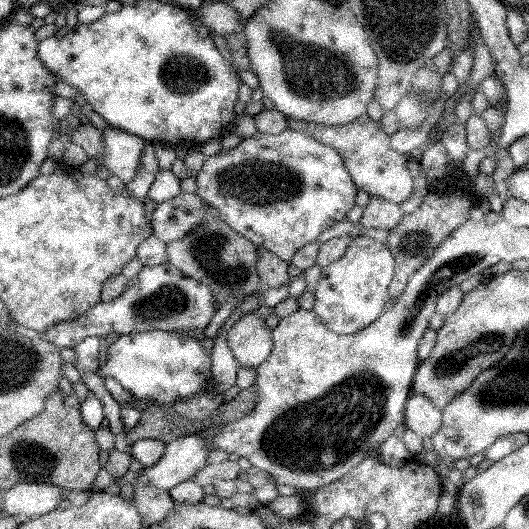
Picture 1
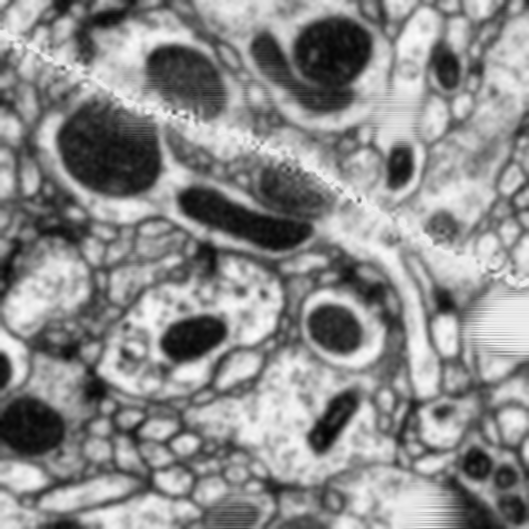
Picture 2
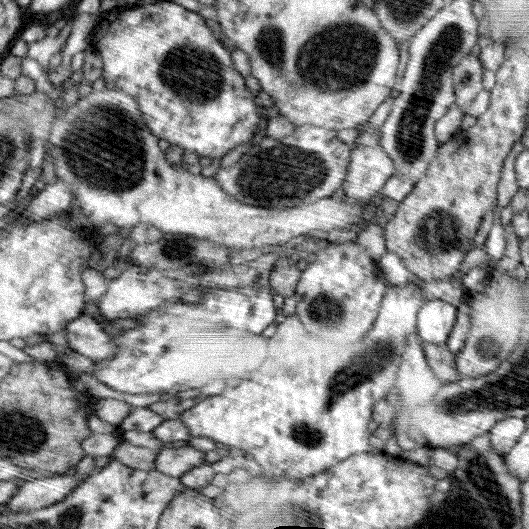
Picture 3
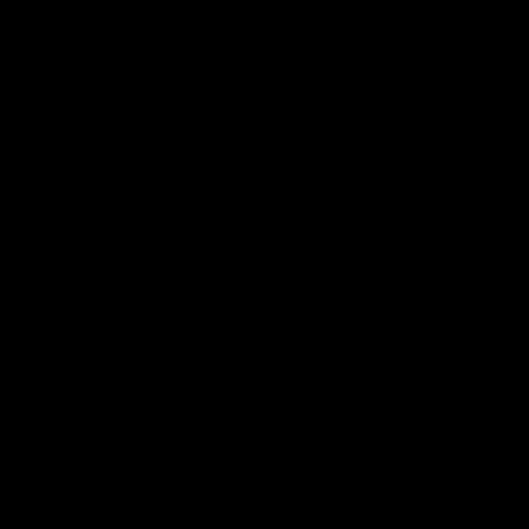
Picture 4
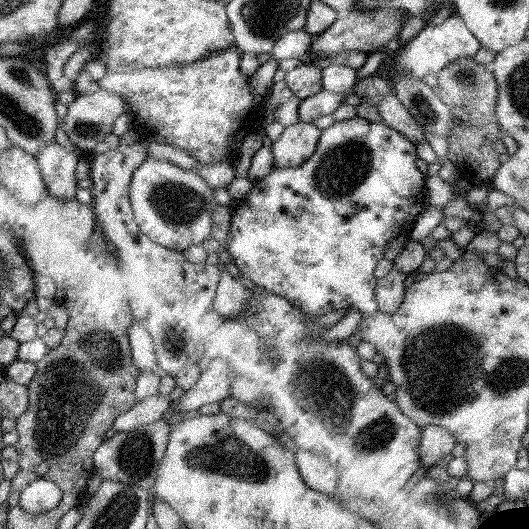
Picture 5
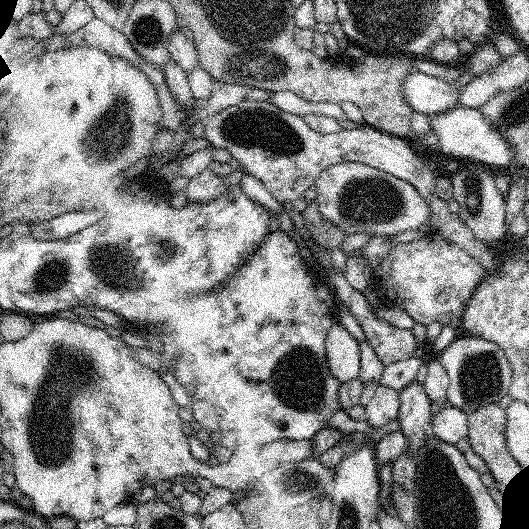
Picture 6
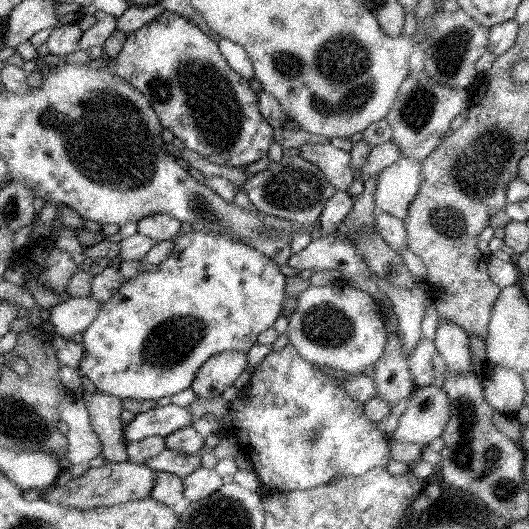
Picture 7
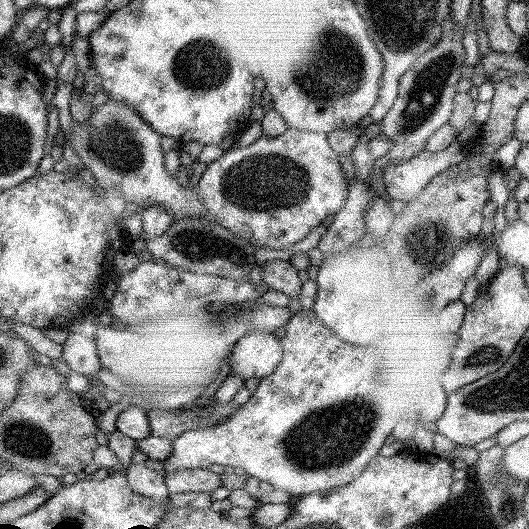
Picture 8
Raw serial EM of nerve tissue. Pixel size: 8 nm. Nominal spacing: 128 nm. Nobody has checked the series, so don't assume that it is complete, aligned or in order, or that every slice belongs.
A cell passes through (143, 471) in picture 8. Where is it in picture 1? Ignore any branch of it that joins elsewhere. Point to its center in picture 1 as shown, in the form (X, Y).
(153, 504)

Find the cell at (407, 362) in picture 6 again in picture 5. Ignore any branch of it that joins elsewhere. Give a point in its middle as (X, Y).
(305, 81)

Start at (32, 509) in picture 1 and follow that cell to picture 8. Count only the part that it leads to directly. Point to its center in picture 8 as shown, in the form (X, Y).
(10, 484)

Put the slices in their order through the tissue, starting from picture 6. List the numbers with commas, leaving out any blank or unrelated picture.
6, 5, 7, 2, 3, 8, 1

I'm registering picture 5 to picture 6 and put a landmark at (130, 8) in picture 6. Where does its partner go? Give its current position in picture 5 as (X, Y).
(121, 495)

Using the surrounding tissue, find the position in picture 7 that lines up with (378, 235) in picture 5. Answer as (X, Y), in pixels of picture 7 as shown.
(151, 277)

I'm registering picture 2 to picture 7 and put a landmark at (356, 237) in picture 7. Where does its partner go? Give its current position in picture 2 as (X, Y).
(371, 239)

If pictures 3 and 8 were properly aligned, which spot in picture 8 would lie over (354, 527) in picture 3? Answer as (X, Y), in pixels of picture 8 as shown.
(375, 526)

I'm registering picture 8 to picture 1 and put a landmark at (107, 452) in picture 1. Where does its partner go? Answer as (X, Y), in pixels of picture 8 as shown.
(106, 447)

